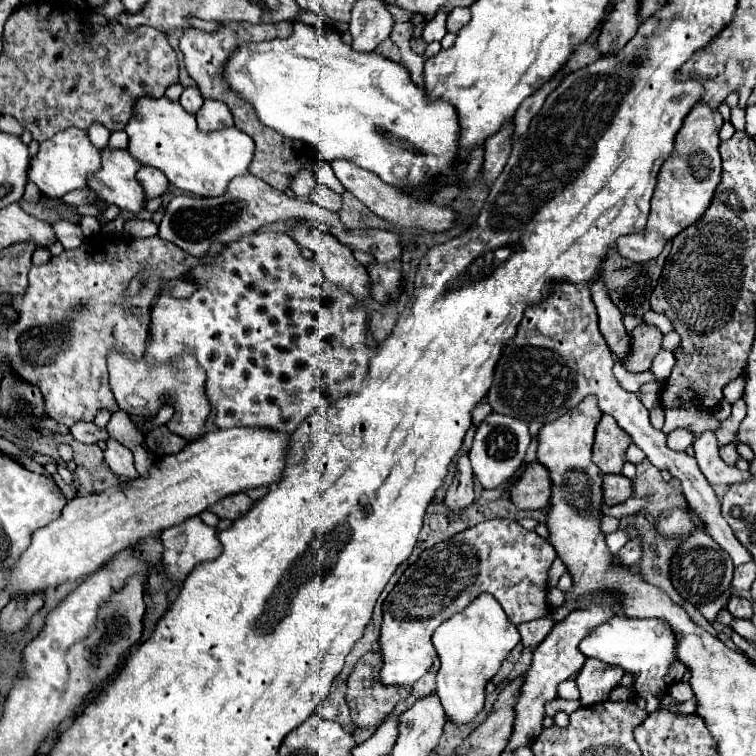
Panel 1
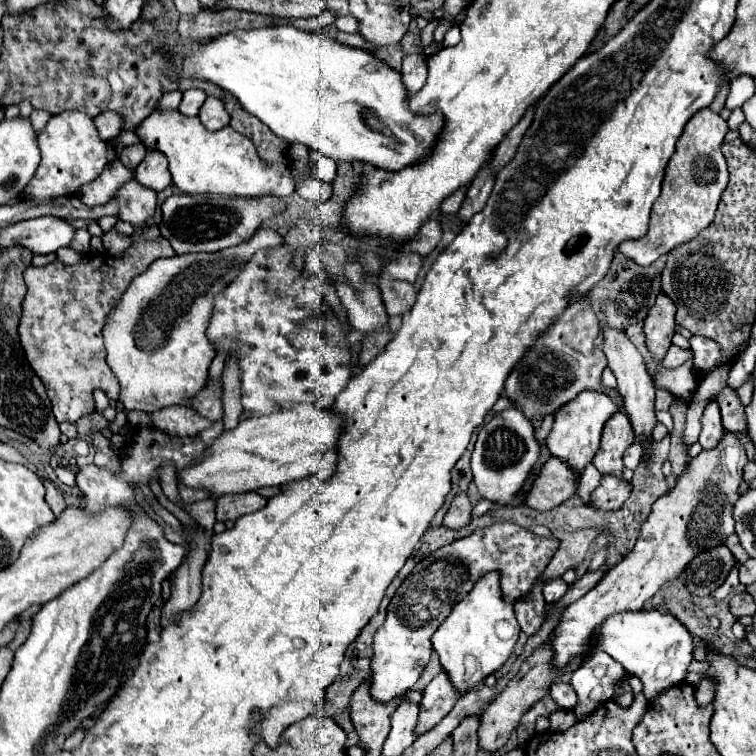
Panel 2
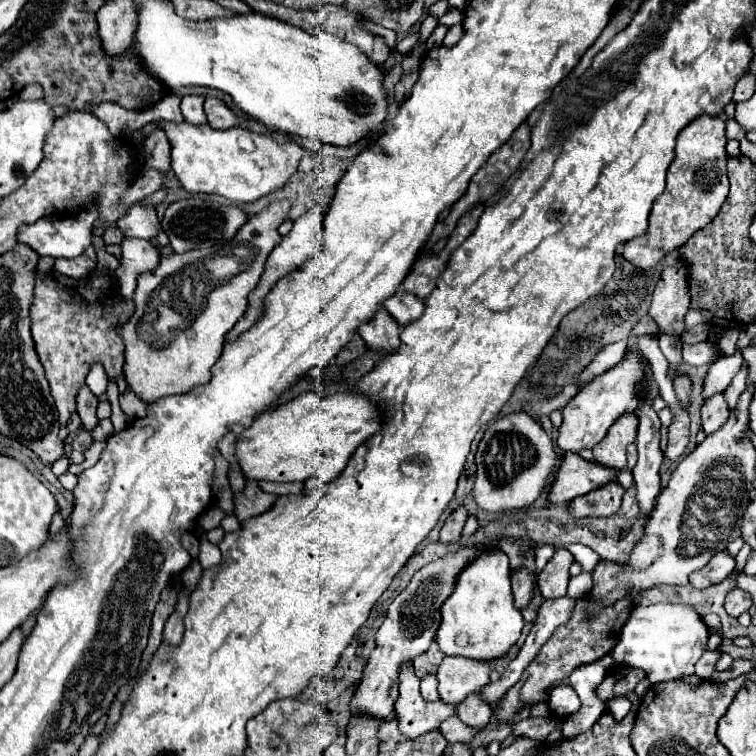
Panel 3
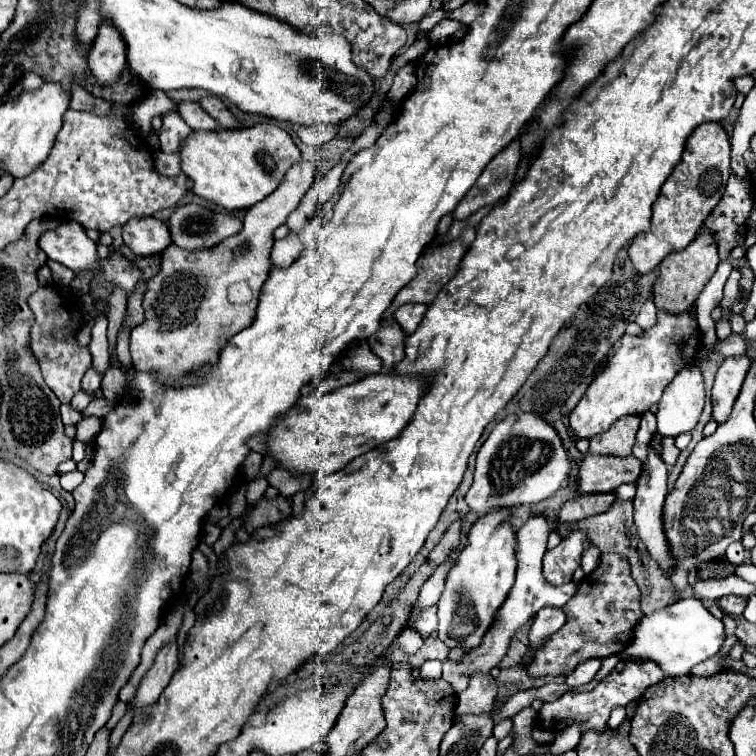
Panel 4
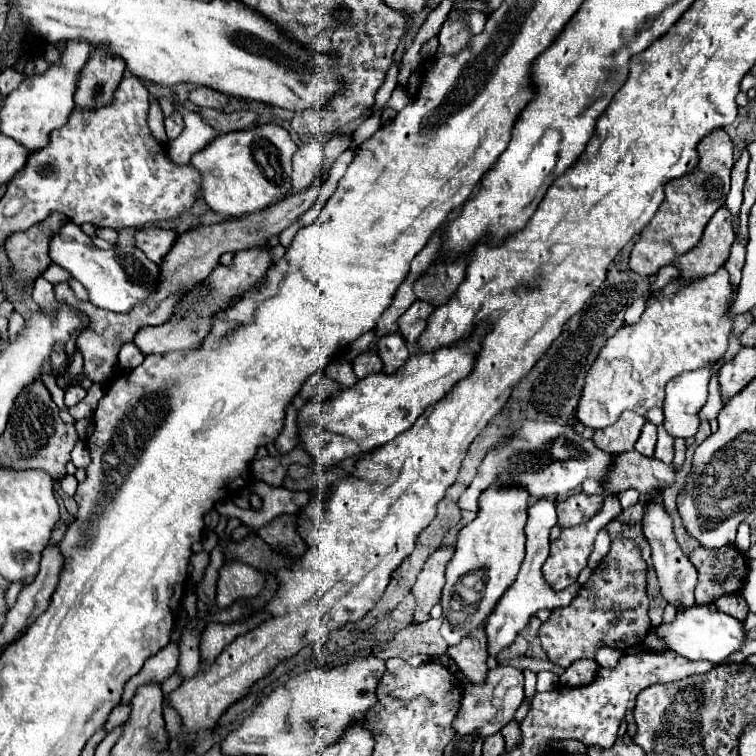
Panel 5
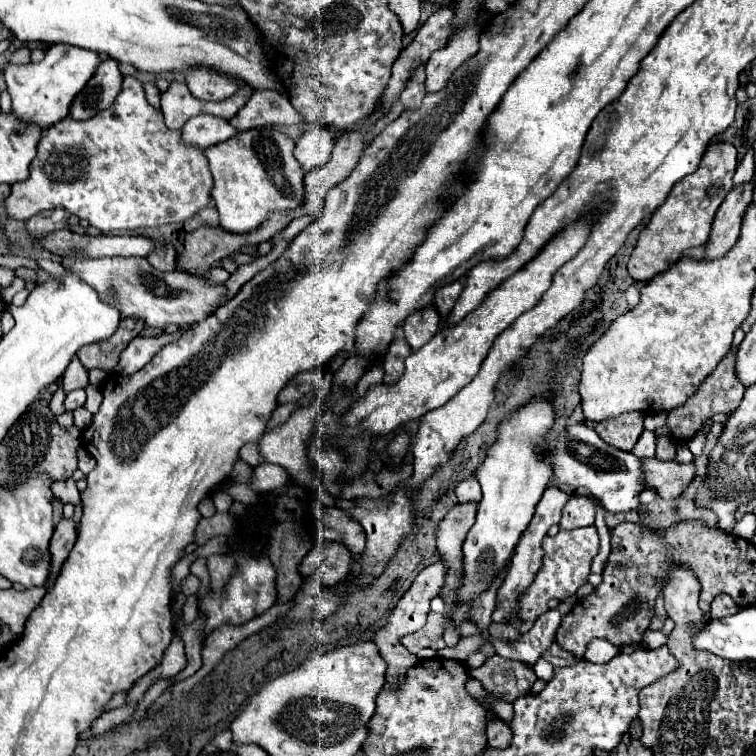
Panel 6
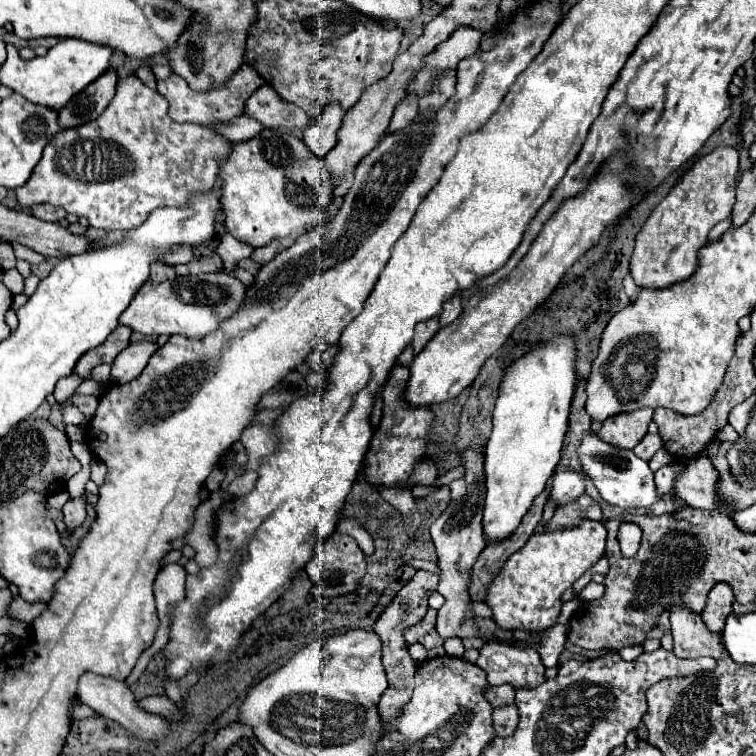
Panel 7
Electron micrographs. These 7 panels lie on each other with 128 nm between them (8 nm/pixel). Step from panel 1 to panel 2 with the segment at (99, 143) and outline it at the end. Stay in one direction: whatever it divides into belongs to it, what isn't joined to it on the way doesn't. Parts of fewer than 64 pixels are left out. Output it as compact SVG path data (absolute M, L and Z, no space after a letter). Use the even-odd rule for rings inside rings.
M106 110L102 112L98 118L94 118L96 124L98 124L98 130L100 130L100 136L102 140L112 140L112 138L118 138L120 132L124 130L124 124L122 124L122 116L112 110Z

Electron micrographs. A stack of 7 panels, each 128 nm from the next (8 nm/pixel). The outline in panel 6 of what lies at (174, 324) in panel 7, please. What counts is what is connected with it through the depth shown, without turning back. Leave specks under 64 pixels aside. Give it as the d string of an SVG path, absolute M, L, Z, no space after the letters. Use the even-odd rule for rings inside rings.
M100 258L100 260L64 260L66 268L76 268L100 296L108 292L108 280L116 276L116 296L120 296L120 314L122 318L140 318L148 328L164 330L170 324L176 324L178 328L202 322L210 314L216 312L220 302L226 298L226 286L224 284L210 284L208 278L192 276L188 272L176 270L176 272L156 272L148 260L136 260L136 258Z

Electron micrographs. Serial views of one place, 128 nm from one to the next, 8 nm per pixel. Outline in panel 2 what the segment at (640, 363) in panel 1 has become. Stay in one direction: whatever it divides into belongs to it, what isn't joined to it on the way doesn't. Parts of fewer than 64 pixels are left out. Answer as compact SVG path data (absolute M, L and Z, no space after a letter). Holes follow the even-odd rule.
M660 292L644 320L646 344L654 354L654 358L660 360L666 356L666 350L672 344L674 332L676 332L676 304L670 296Z

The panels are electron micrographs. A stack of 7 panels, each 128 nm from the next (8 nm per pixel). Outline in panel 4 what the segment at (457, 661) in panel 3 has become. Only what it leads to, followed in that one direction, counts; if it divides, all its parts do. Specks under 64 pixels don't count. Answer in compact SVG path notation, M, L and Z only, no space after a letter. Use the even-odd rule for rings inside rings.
M534 514L520 530L518 530L518 572L516 572L516 582L506 598L506 602L500 606L500 610L496 612L496 620L492 624L492 628L486 632L482 644L478 648L474 648L470 652L470 656L464 658L464 662L454 664L450 660L446 660L442 664L442 678L452 684L454 692L460 694L466 686L468 686L468 676L472 672L490 672L490 668L498 666L500 660L504 658L504 654L510 648L510 640L516 634L516 630L526 624L530 618L534 618L534 614L544 608L544 606L552 606L552 608L562 608L577 591L578 585L574 581L570 581L561 586L552 586L544 580L542 576L542 558L548 550L546 542L548 542L548 534L550 534L550 524L548 518L544 514Z

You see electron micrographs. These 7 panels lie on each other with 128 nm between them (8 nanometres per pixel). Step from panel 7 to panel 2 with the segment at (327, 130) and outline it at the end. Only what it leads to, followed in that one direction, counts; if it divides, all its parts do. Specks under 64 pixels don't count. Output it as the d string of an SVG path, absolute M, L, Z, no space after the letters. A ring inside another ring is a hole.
M258 228L252 238L228 250L206 254L196 252L156 260L146 272L138 274L130 282L116 312L112 312L104 328L108 366L120 382L120 400L126 410L142 410L150 414L172 404L186 404L186 400L192 398L200 386L204 386L208 366L216 356L216 348L206 334L216 294L242 272L242 266L258 250L276 248L282 244L284 238L278 232ZM156 294L182 294L186 298L182 306L172 304L168 310L170 300L154 306Z

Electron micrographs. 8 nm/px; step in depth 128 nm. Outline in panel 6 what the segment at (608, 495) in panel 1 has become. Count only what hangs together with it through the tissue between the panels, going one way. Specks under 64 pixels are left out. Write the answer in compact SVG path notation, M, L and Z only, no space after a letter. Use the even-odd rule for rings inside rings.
M572 496L570 502L562 510L560 530L574 530L580 526L592 526L594 524L594 502L588 496Z

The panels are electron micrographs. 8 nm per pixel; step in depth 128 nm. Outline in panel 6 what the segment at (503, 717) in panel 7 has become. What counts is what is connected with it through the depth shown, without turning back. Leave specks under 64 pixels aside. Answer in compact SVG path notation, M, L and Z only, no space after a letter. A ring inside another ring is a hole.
M494 716L488 720L488 728L486 728L486 736L488 736L488 746L492 748L506 748L512 740L512 728L508 722L504 722L502 718Z

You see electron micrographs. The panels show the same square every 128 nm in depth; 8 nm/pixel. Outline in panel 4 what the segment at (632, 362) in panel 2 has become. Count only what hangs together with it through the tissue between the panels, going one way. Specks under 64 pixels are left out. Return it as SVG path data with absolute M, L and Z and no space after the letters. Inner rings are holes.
M650 448L650 456L644 460L644 472L640 474L640 480L636 484L636 498L634 498L634 524L638 530L638 536L646 544L646 550L652 560L658 562L658 568L670 576L676 568L676 558L670 550L666 532L664 532L664 500L666 500L666 464L662 458Z

